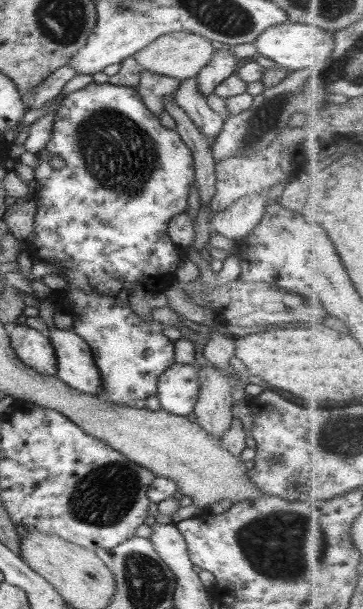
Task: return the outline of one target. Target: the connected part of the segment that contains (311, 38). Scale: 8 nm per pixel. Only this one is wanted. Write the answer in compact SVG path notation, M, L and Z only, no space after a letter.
M287 21L267 27L252 41L252 44L258 56L275 62L277 67L285 71L293 72L303 68L321 68L325 65L334 53L336 44L334 34L319 26L311 27Z

